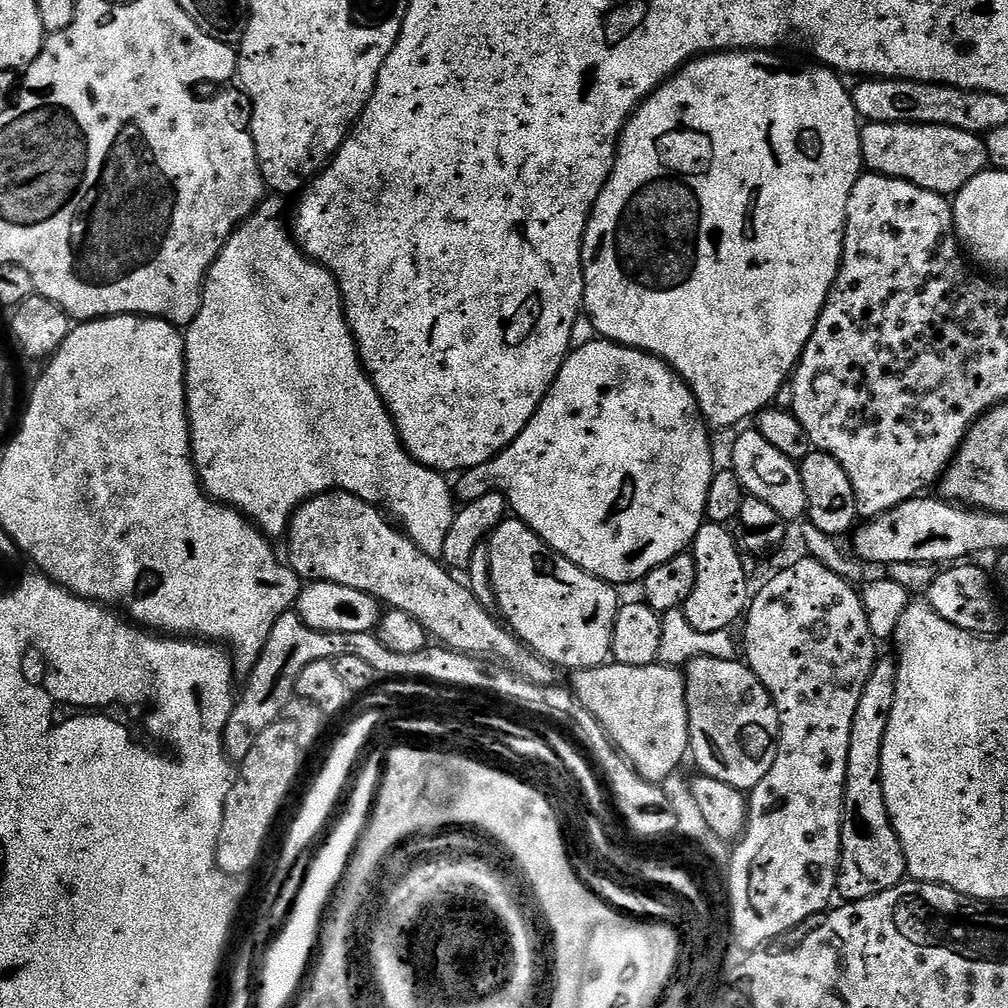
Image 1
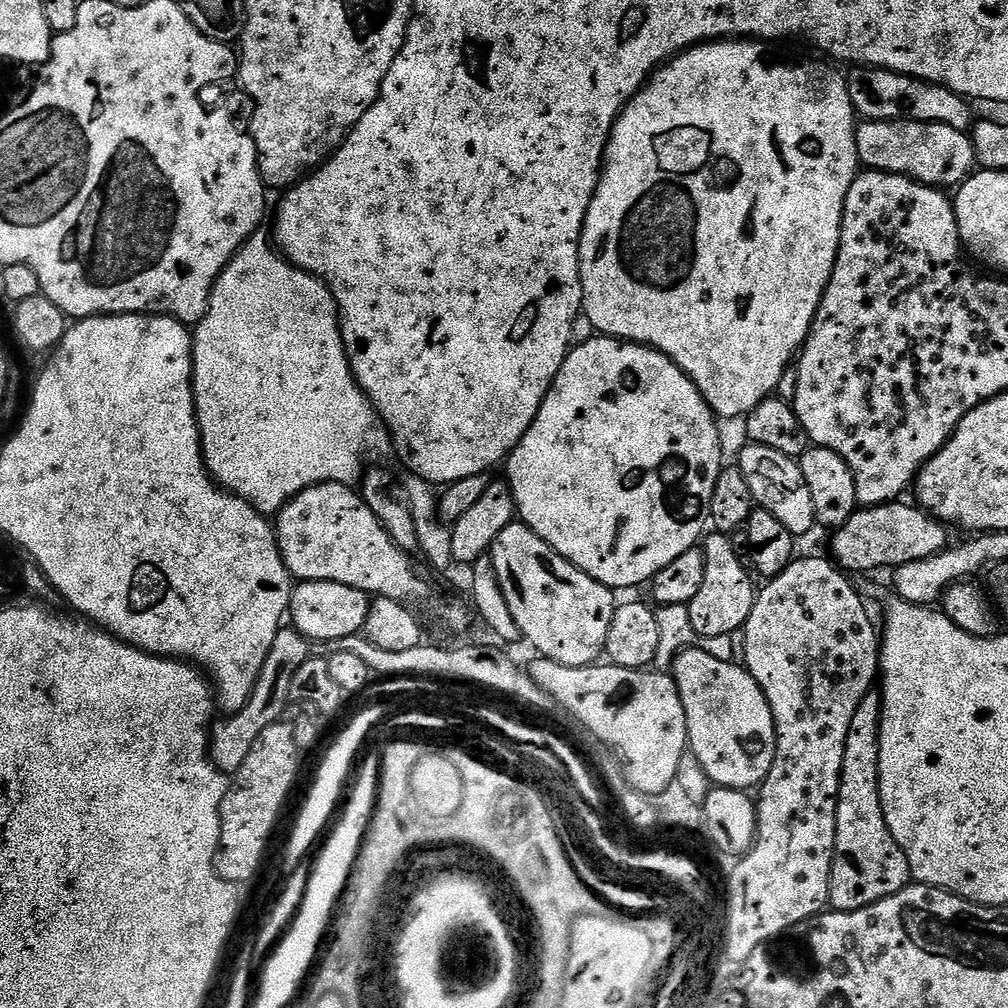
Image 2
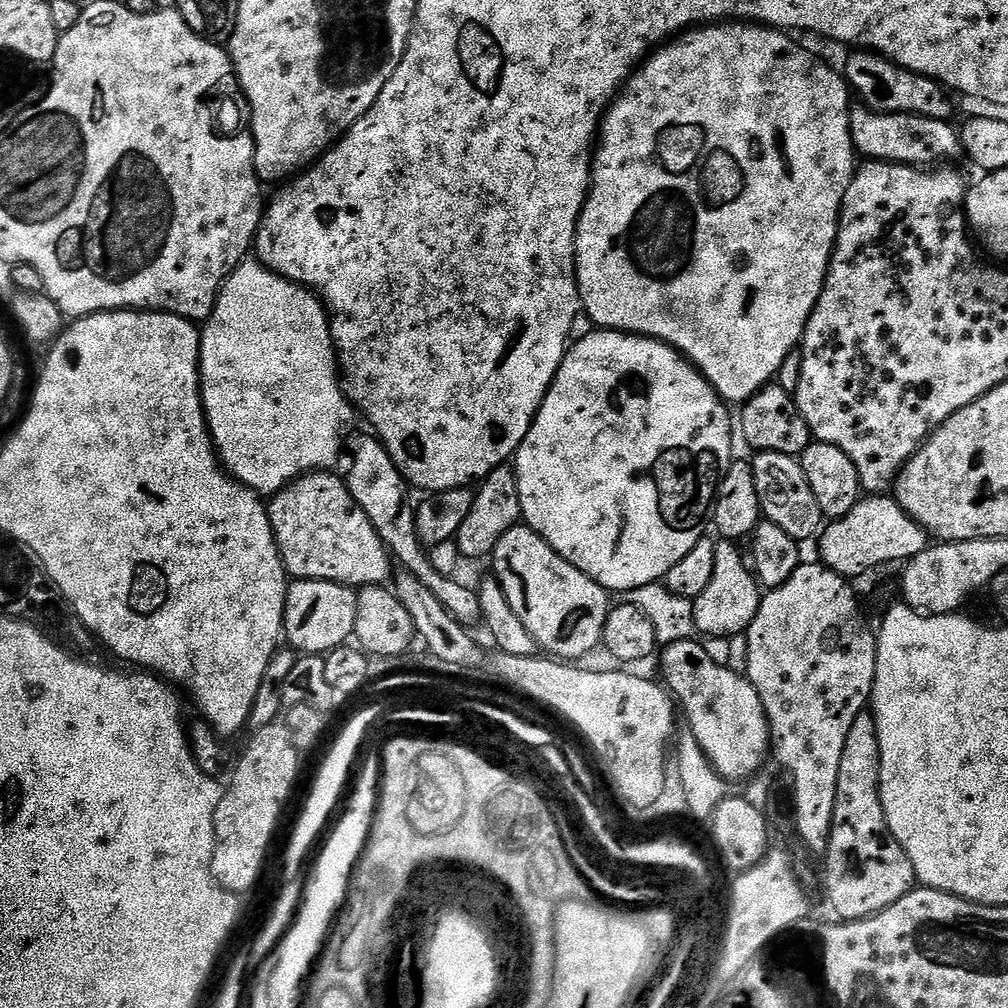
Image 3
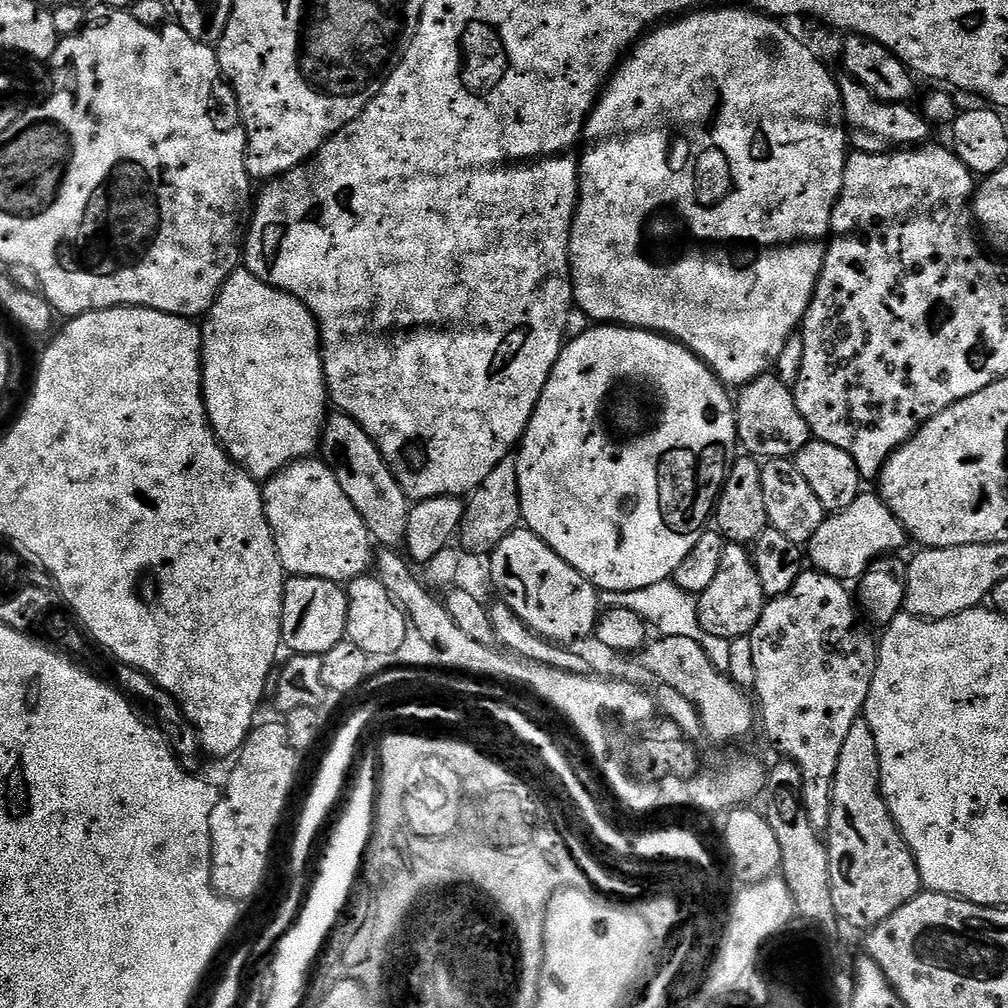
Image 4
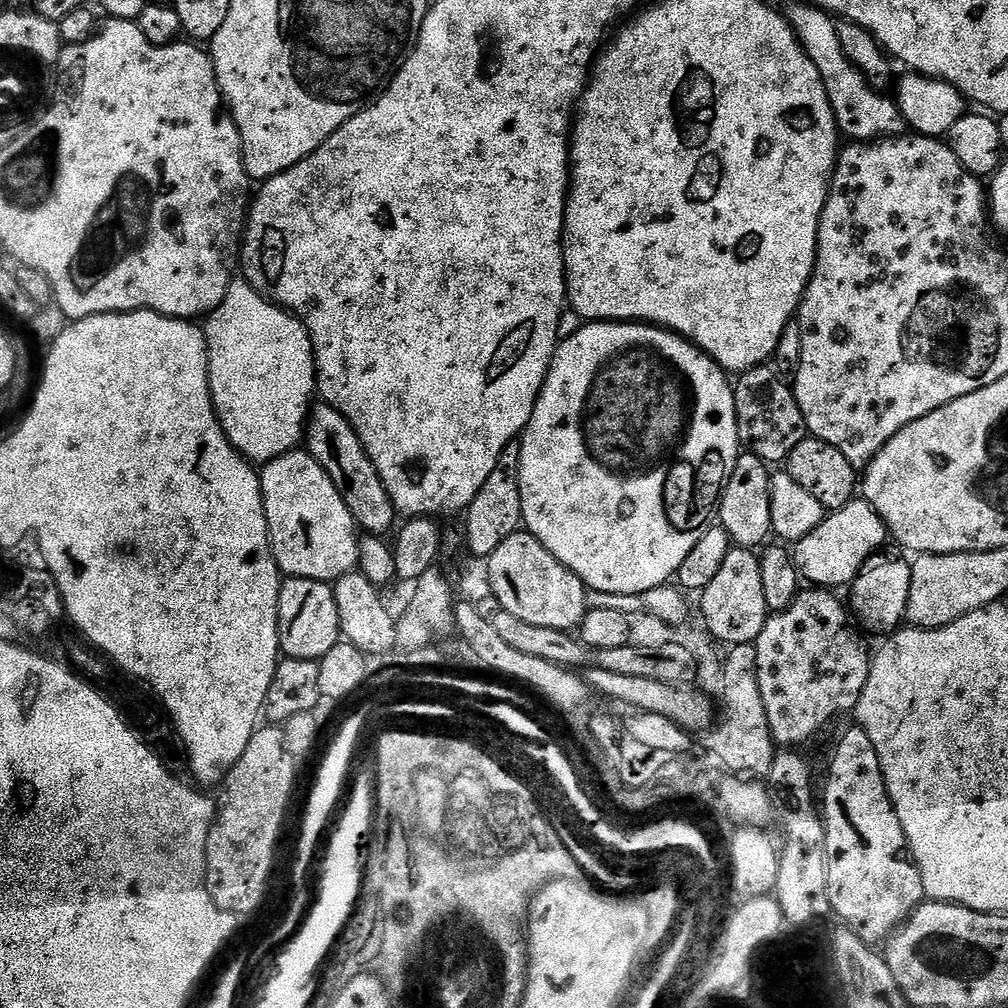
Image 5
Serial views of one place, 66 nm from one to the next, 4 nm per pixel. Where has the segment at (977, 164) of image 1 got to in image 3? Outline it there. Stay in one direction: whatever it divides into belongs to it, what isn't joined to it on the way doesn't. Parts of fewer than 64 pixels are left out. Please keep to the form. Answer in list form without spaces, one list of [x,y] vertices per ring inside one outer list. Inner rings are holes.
[[[856,106],[850,112],[850,134],[852,147],[861,157],[872,162],[907,164],[909,166],[936,166],[941,162],[952,162],[956,152],[961,151],[957,129],[947,120],[935,120],[925,116],[906,114],[882,114]]]

